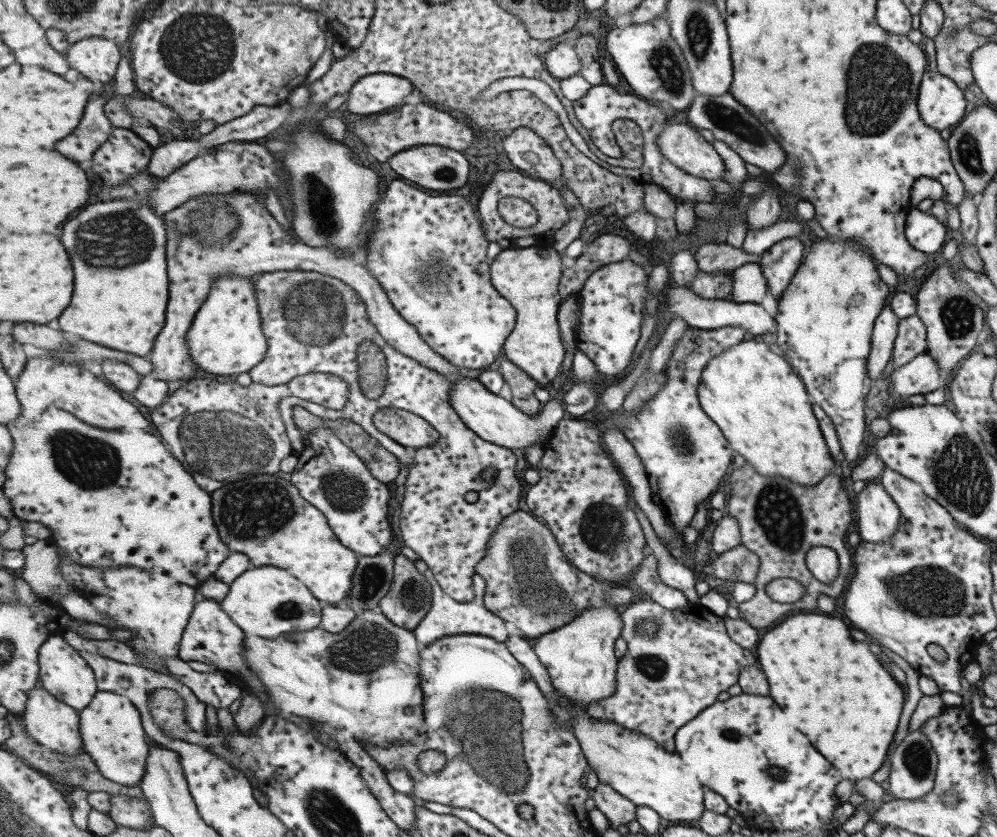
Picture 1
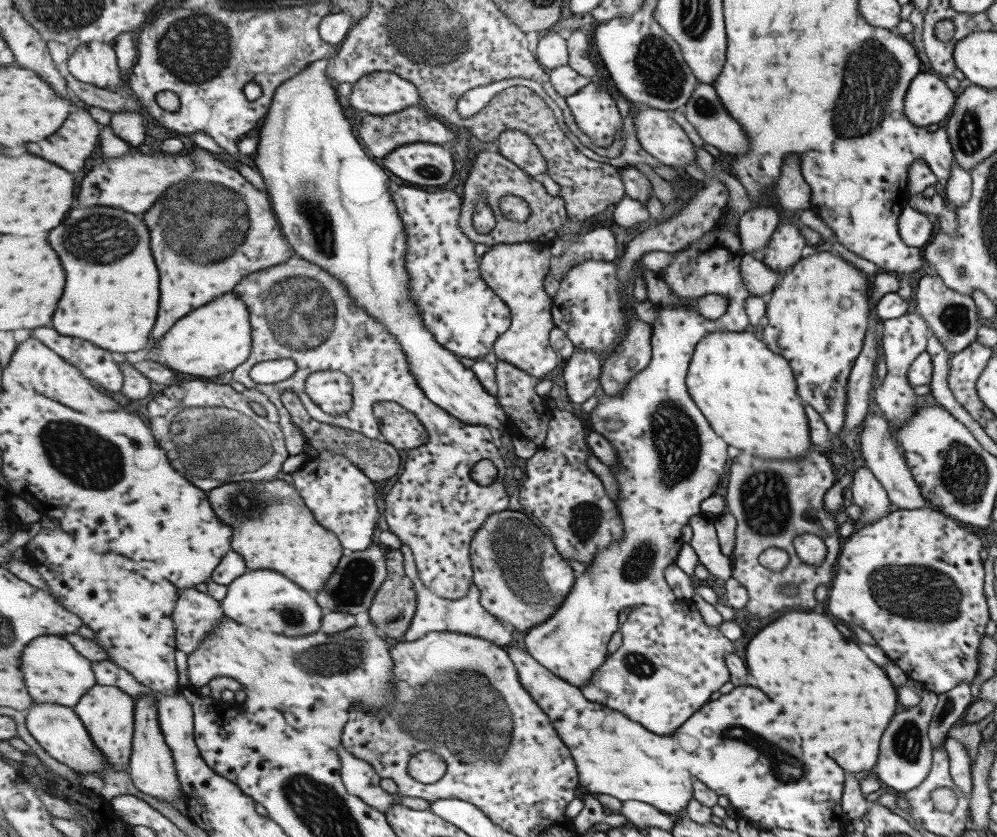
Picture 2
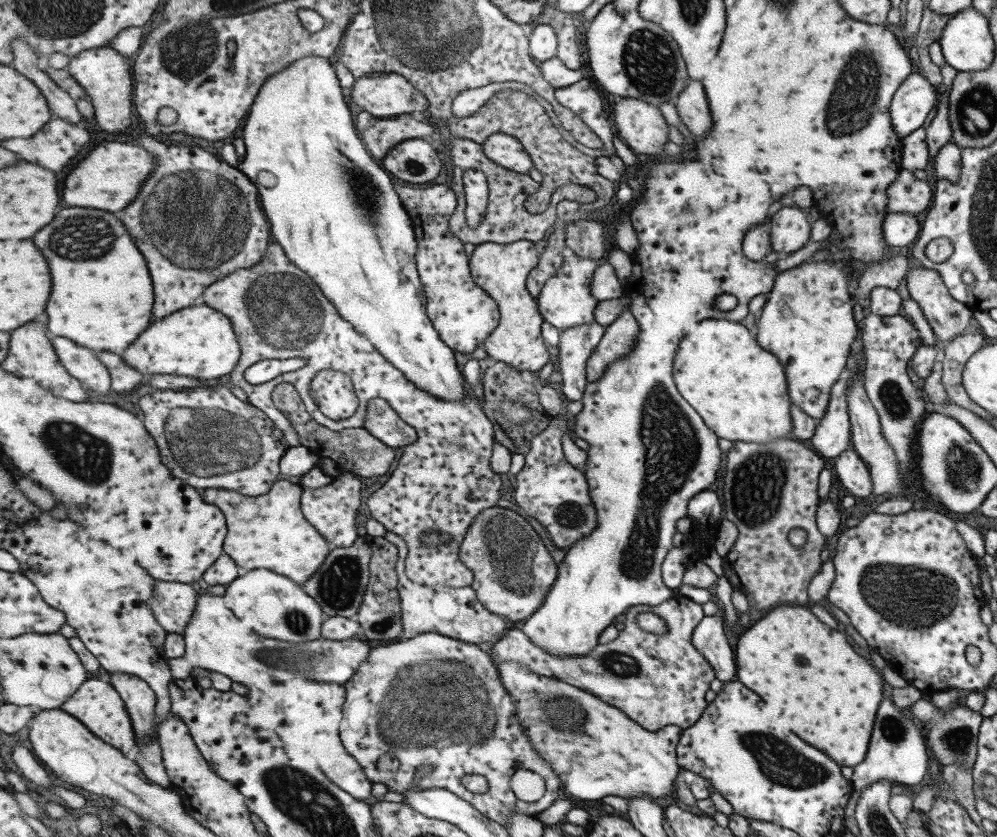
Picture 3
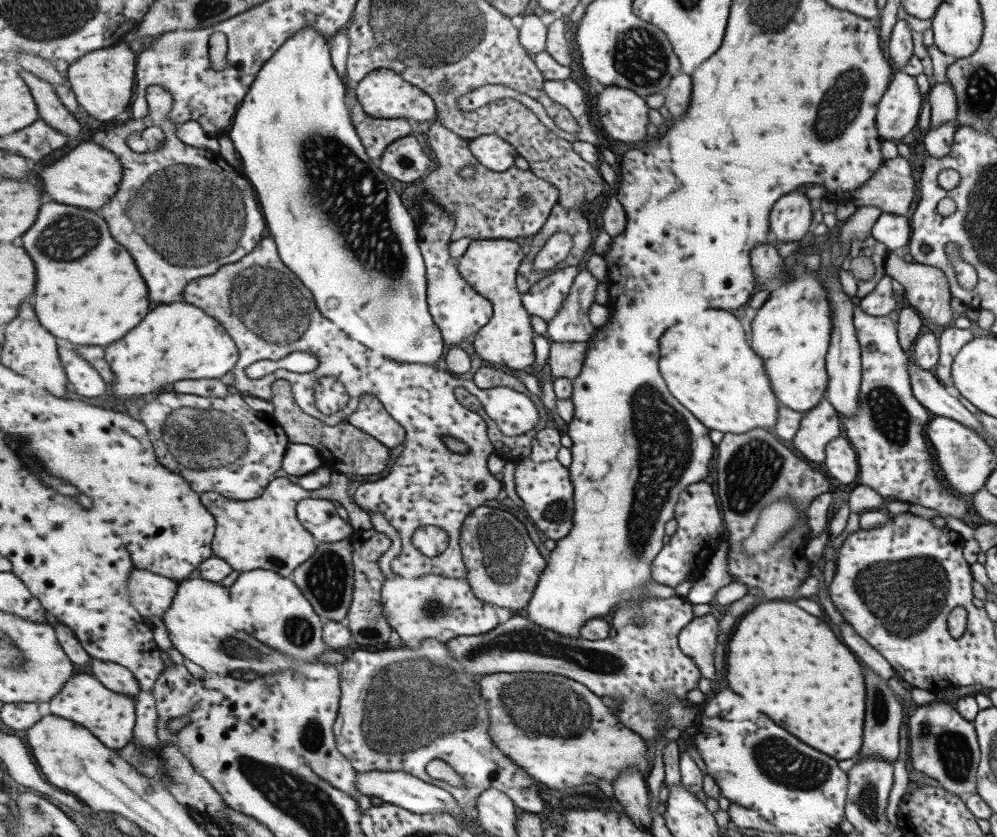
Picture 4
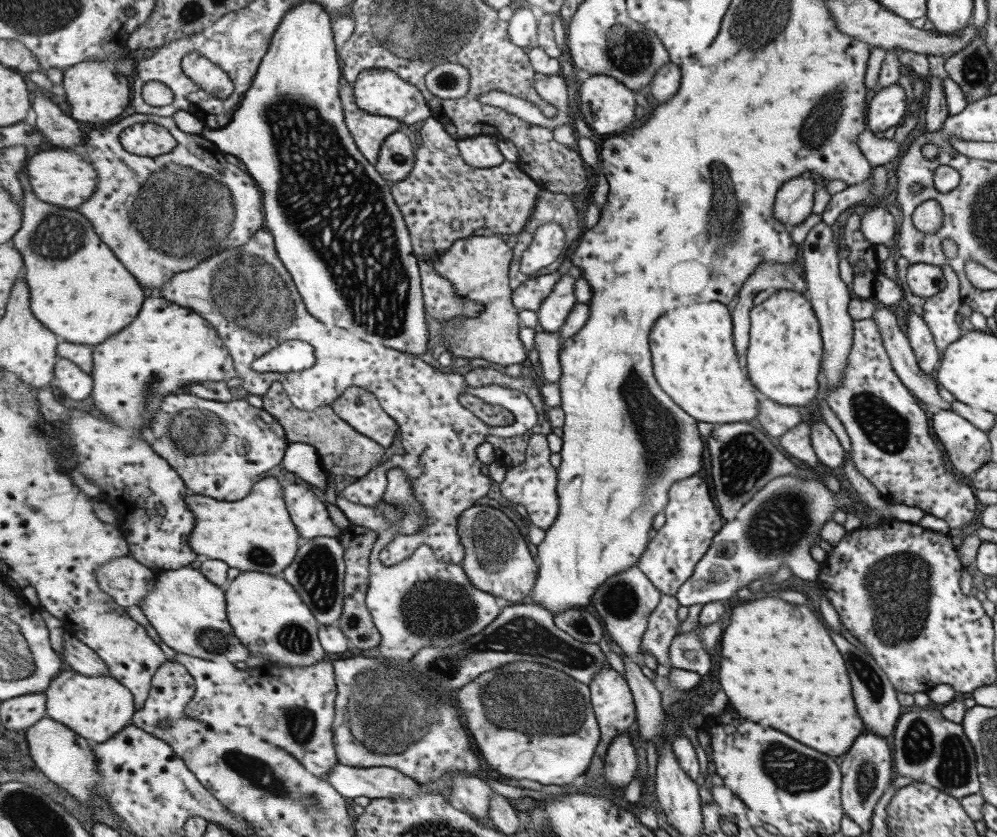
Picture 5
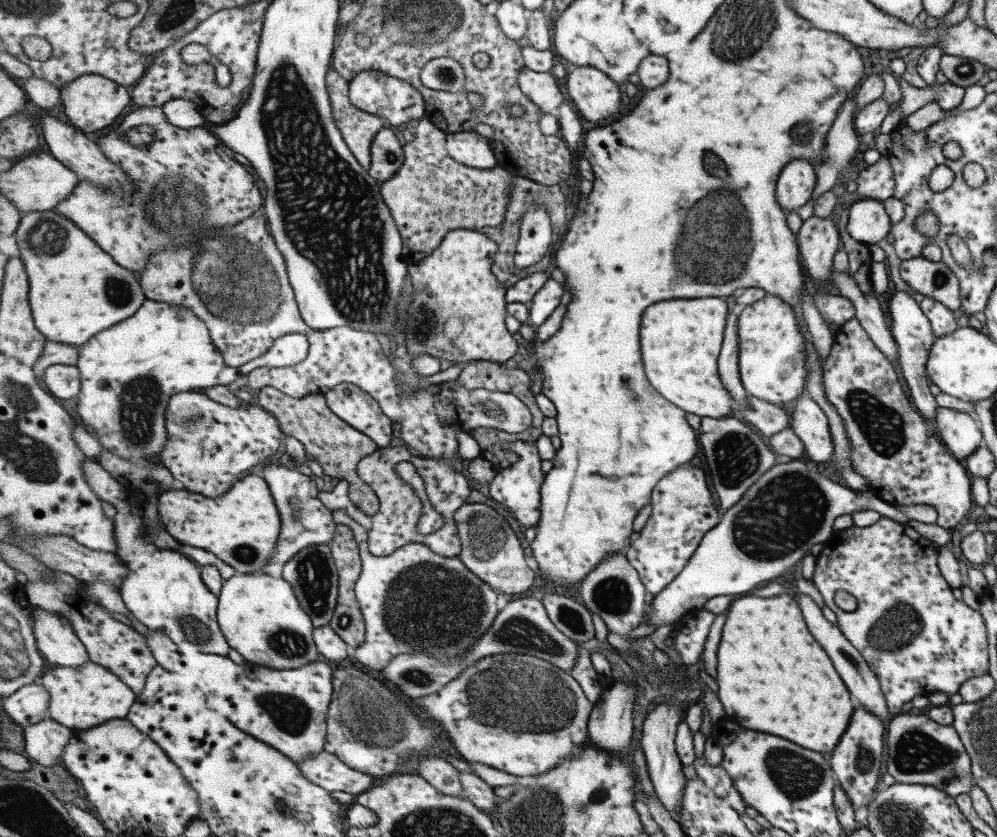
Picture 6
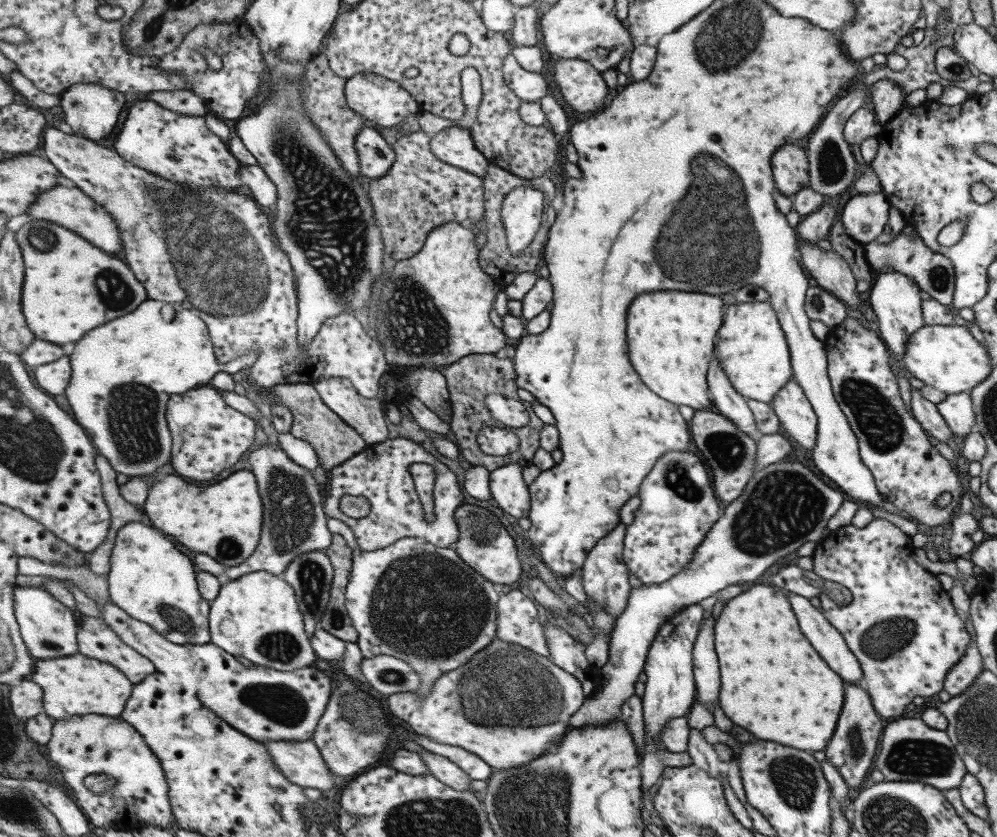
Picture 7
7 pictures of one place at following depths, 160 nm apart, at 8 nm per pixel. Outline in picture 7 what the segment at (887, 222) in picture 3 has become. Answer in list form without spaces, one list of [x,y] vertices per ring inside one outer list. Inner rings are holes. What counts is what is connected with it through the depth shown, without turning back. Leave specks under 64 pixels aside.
[[[881,192],[853,195],[841,208],[841,224],[847,236],[868,243],[879,236],[887,222],[890,204]]]

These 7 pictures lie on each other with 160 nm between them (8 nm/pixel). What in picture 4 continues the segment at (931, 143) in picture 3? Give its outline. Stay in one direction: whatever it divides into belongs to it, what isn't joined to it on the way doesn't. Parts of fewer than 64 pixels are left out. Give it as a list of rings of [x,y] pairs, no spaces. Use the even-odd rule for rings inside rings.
[[[948,81],[936,83],[934,87],[930,88],[926,98],[930,106],[930,127],[955,120],[957,114],[956,98]]]

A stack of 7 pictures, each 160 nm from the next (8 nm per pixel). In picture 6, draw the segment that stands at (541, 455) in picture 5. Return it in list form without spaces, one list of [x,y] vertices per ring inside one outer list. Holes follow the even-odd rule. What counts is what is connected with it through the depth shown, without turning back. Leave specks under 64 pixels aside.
[[[521,441],[505,442],[503,449],[517,453],[522,458],[515,465],[498,471],[497,476],[489,485],[490,497],[512,510],[520,525],[526,528],[537,527],[538,522],[542,520],[542,488],[546,481],[546,473],[543,472],[543,466],[541,466],[539,450],[535,443]]]

